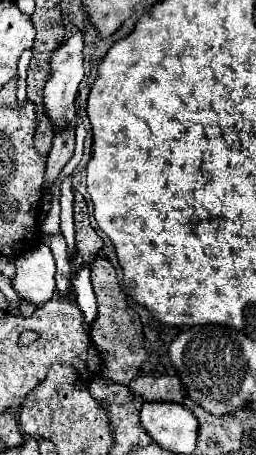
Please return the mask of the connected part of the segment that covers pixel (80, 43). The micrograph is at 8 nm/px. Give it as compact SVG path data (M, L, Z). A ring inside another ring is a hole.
M76 33L74 37L70 37L68 41L64 41L52 55L50 59L50 69L52 69L52 77L48 79L46 87L44 87L44 105L48 111L48 117L54 125L54 131L66 127L66 125L76 125L76 117L74 117L74 99L78 93L78 83L84 77L84 69L82 69L82 61L84 61L84 33Z

